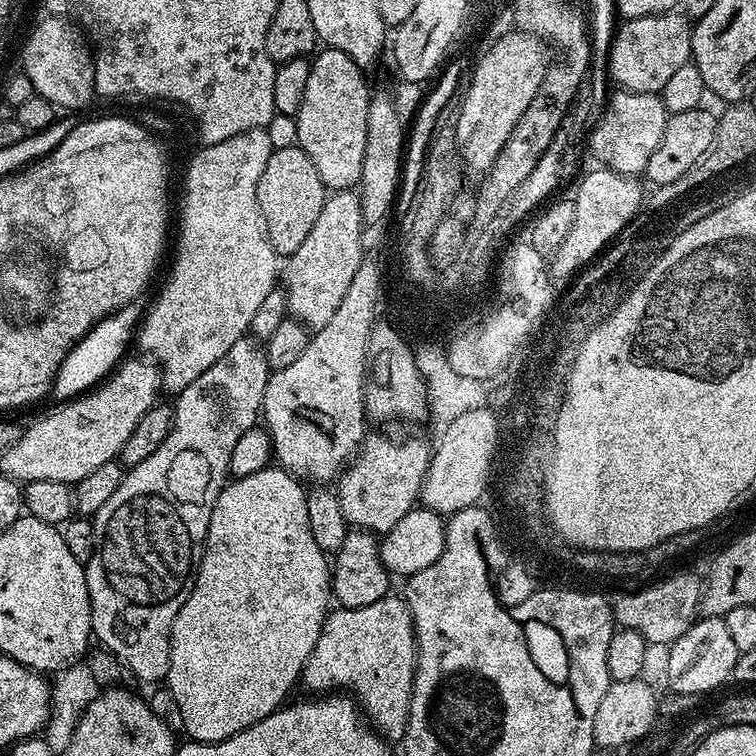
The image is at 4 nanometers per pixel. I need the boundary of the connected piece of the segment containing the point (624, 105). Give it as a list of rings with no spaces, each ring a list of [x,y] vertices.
[[[613,91],[603,115],[590,132],[592,152],[600,159],[597,161],[603,167],[620,172],[624,176],[639,177],[647,169],[650,154],[654,154],[658,142],[662,142],[662,130],[669,115],[663,99],[655,92]]]

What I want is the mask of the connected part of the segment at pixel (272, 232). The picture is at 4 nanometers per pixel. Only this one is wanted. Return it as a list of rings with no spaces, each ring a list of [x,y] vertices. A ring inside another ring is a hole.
[[[299,146],[295,148],[273,148],[270,158],[266,158],[266,170],[262,170],[262,178],[258,178],[258,210],[264,223],[264,232],[268,236],[270,246],[277,257],[287,258],[302,246],[302,241],[310,235],[318,214],[322,214],[322,206],[326,199],[326,189],[322,178],[318,178],[318,170],[314,162],[310,162],[310,154]]]

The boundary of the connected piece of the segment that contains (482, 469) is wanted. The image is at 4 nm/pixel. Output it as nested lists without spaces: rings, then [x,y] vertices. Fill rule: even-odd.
[[[474,412],[469,413],[468,416],[459,415],[458,418],[454,418],[452,421],[445,423],[443,425],[442,430],[444,433],[440,436],[440,441],[437,444],[434,444],[432,448],[432,457],[430,458],[430,462],[428,463],[428,469],[426,470],[426,478],[422,482],[422,486],[420,487],[420,499],[419,503],[423,505],[423,507],[428,508],[431,512],[439,512],[441,516],[447,518],[452,515],[453,512],[457,512],[458,510],[466,510],[467,508],[479,505],[481,503],[480,500],[484,496],[484,491],[488,488],[488,479],[492,476],[492,459],[496,456],[496,424],[498,428],[498,420],[495,413],[483,413],[483,412]]]

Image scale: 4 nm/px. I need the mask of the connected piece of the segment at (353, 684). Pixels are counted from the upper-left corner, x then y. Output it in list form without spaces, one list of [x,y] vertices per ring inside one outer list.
[[[383,596],[378,602],[370,602],[370,606],[329,611],[302,673],[302,684],[312,691],[309,693],[332,694],[343,690],[355,697],[371,727],[389,742],[404,739],[416,673],[412,615],[407,603],[396,596]]]

